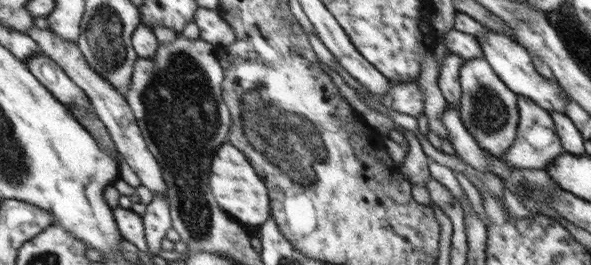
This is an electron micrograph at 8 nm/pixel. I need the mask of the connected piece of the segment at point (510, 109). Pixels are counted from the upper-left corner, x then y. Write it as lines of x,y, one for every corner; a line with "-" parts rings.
483,57
466,60
461,70
461,87
460,117
465,129
485,152
501,158
518,137
518,125
521,123
519,95
506,86

